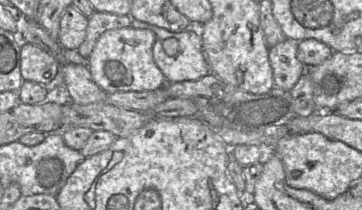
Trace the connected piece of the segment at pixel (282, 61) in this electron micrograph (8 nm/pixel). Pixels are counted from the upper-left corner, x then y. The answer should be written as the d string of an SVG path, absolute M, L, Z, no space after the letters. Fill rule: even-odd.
M286 38L269 48L269 60L273 69L274 85L291 90L307 67L299 59L298 42Z

